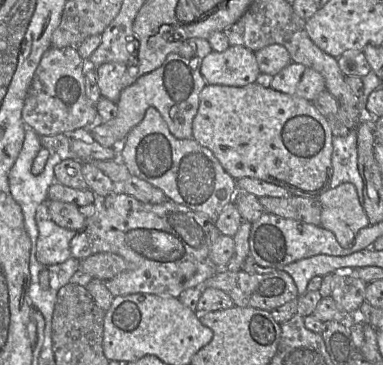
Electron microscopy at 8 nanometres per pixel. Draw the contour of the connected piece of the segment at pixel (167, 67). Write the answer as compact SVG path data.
M188 39L195 53L186 58L176 53L167 56L163 64L154 71L141 76L134 84L122 90L116 105L117 115L114 119L91 130L94 142L120 152L120 144L124 142L130 131L144 118L148 108L153 107L161 114L170 132L178 139L192 138L192 122L198 111L200 92L206 82L200 73L200 64L204 57L212 52L207 39Z

